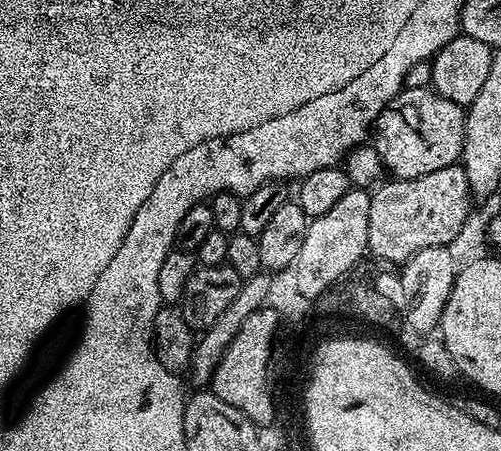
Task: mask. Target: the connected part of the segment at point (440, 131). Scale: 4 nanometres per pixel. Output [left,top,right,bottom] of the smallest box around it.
[371,87,466,179]

